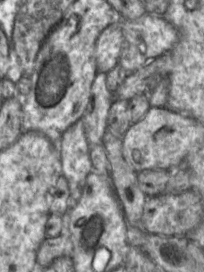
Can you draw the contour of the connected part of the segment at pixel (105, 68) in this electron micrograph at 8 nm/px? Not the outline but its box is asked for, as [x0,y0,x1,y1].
[95,19,124,74]

